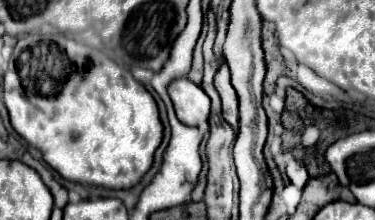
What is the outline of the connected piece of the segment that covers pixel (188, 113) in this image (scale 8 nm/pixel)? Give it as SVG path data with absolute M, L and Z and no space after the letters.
M182 78L170 84L170 100L174 104L178 120L188 126L198 126L210 116L210 98L192 80Z

